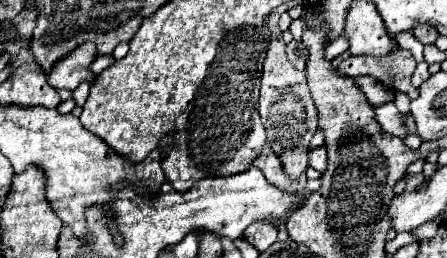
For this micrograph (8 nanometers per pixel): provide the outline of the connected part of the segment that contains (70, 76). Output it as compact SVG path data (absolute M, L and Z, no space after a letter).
M93 42L83 44L77 48L77 52L65 56L55 64L55 68L49 72L47 80L53 88L67 88L75 90L81 82L93 82L95 74L89 70L91 62L97 56L97 48Z

